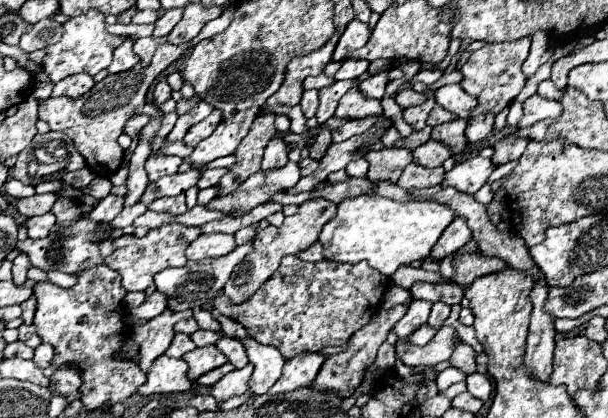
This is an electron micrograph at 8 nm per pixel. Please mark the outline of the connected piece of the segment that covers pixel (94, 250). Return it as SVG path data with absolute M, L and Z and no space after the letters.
M79 218L69 226L55 226L47 238L41 240L23 240L17 242L17 248L21 252L25 252L31 260L31 264L35 268L41 268L43 272L51 272L51 270L59 270L59 272L67 272L67 274L79 274L87 268L99 266L101 262L105 262L105 258L109 254L113 254L115 250L115 240L123 236L123 232L119 228L113 228L111 224L101 224L101 222L93 222L89 218Z

